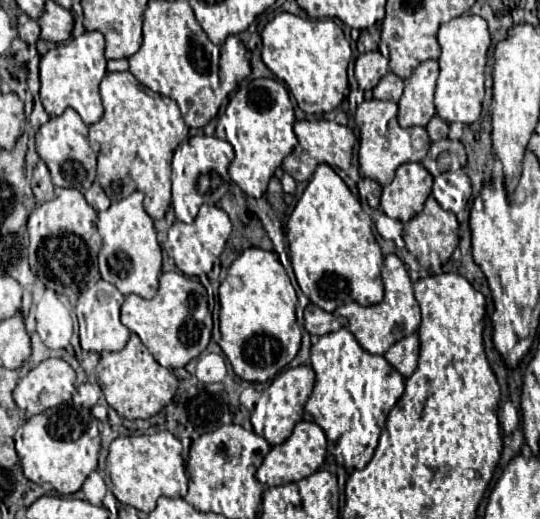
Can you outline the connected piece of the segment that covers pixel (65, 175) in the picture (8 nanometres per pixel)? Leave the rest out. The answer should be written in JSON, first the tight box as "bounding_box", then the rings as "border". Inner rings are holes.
{"bounding_box":[36,109,96,191],"border":[[[66,109],[58,117],[50,117],[46,125],[42,125],[36,133],[36,151],[40,159],[48,165],[52,183],[56,187],[72,187],[78,191],[90,189],[96,179],[96,153],[88,143],[88,127],[82,123],[74,109]]]}

